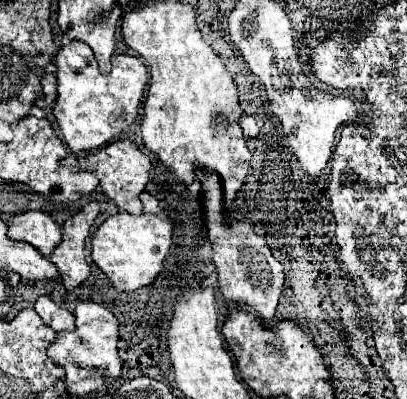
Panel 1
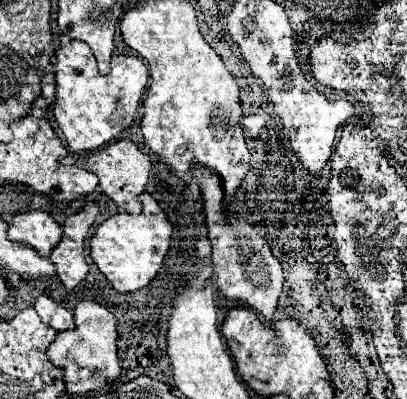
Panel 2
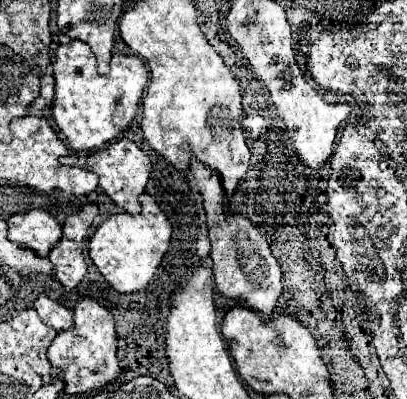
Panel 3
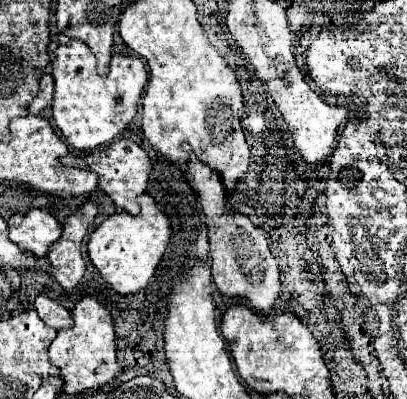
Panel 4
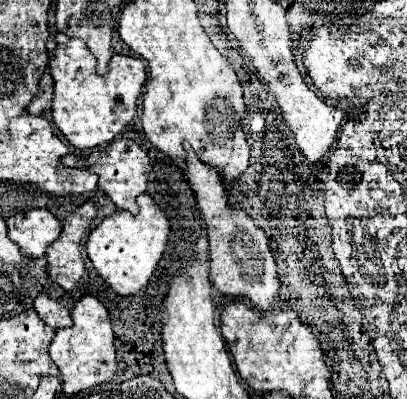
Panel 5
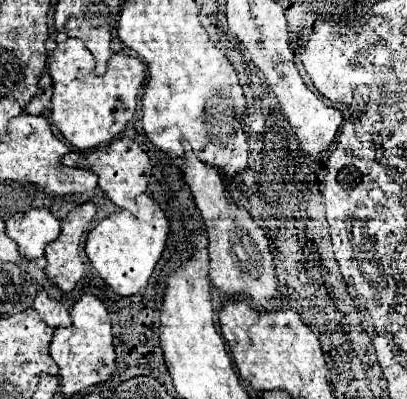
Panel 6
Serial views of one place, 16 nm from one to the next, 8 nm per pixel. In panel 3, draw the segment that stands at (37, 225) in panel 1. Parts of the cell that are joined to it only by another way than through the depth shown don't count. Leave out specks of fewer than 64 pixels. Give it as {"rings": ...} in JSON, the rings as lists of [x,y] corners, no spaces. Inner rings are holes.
{"rings":[[[46,210],[14,214],[8,220],[8,238],[26,248],[32,248],[38,256],[48,256],[52,246],[60,240],[60,234],[60,224]]]}

